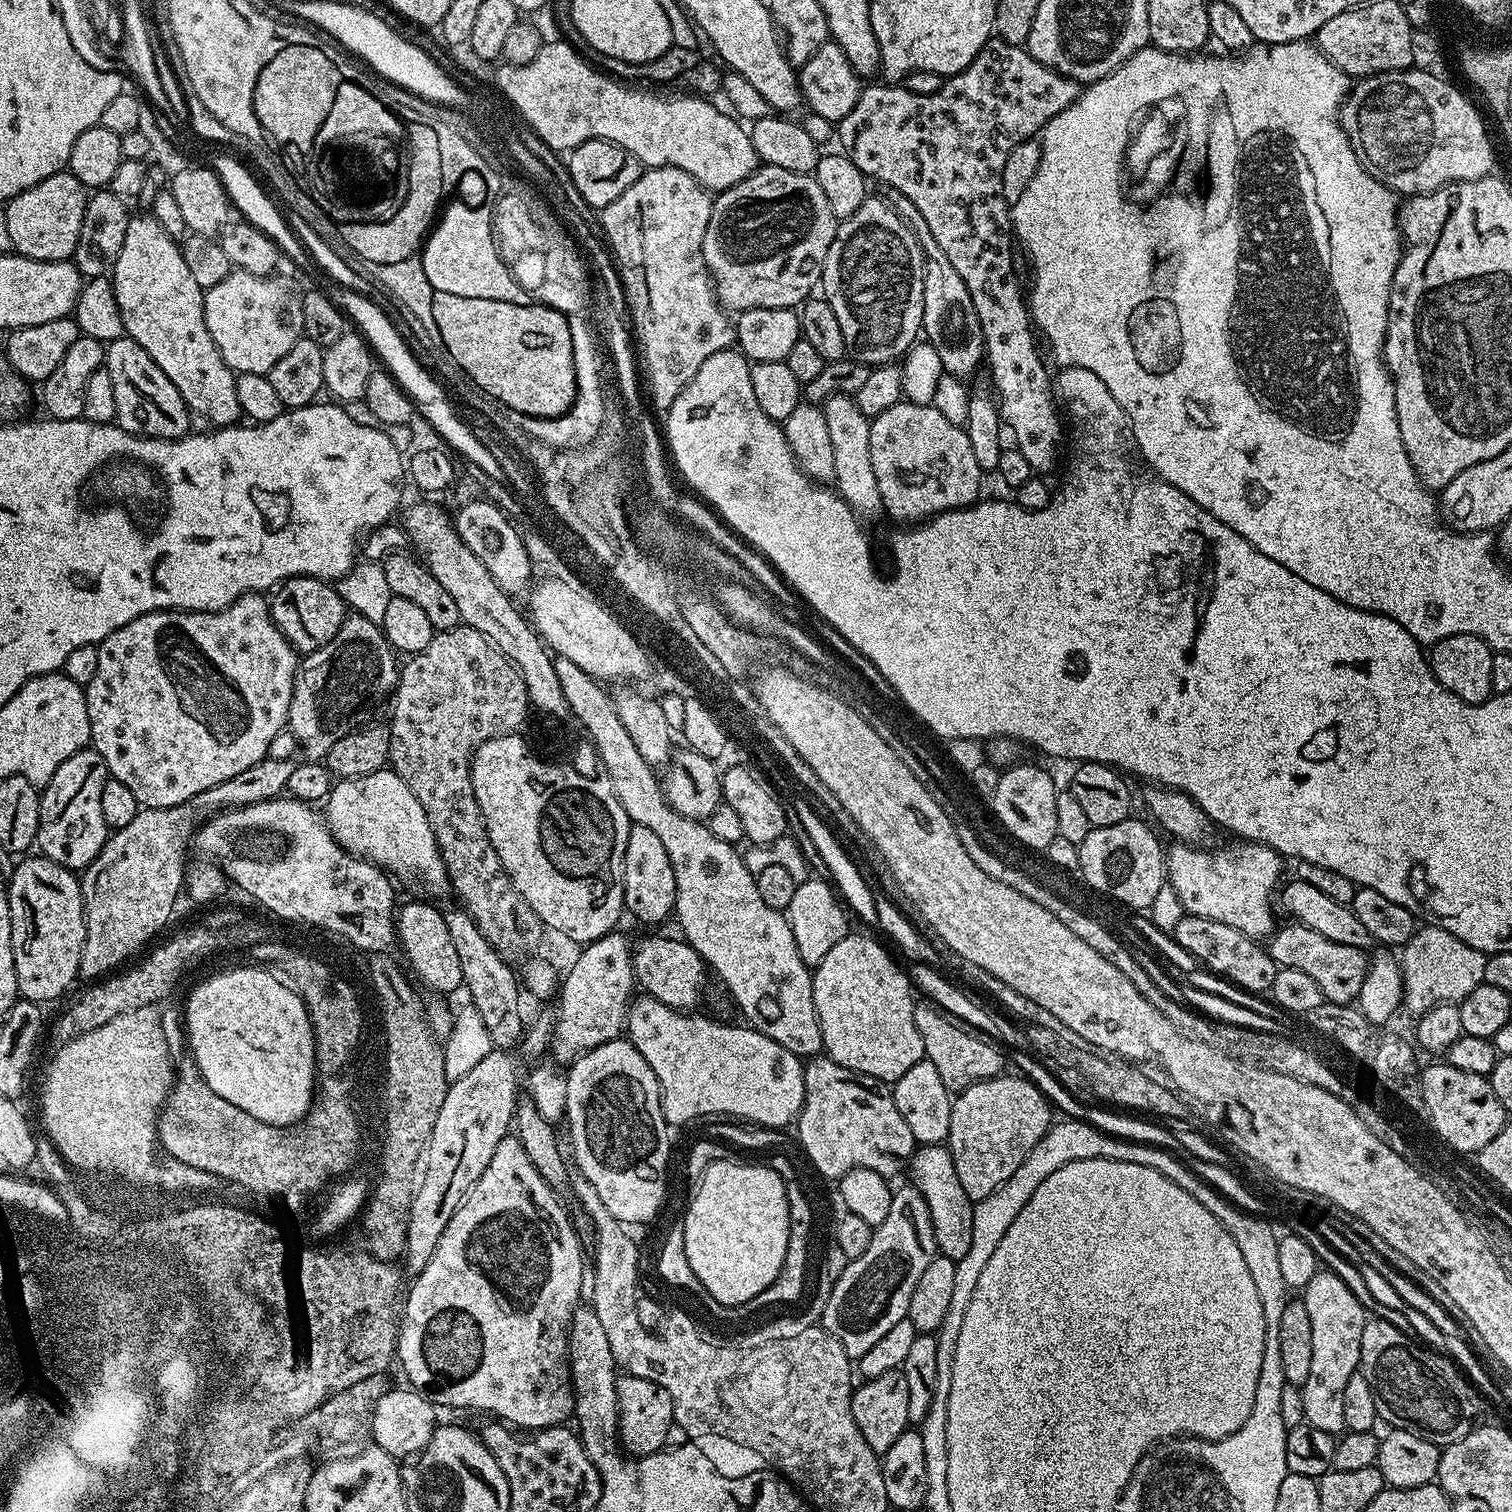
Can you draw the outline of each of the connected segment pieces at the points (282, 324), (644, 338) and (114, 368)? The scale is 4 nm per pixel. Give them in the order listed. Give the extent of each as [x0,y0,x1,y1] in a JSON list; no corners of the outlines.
[[204,270,304,376],[599,168,734,410],[106,338,190,440]]

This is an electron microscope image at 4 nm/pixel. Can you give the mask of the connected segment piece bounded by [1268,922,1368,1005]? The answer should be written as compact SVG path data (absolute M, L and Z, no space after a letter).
M1290 922L1272 934L1268 942L1271 957L1279 967L1296 968L1306 971L1317 982L1329 1003L1349 1005L1357 999L1358 989L1367 971L1367 957L1361 947L1336 943L1325 935L1310 930L1299 922Z

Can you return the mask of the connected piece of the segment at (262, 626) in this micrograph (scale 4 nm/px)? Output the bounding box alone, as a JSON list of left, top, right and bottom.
[86,594,298,808]

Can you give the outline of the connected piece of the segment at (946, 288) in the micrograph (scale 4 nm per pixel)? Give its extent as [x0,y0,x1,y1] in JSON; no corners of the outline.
[916,232,984,378]

